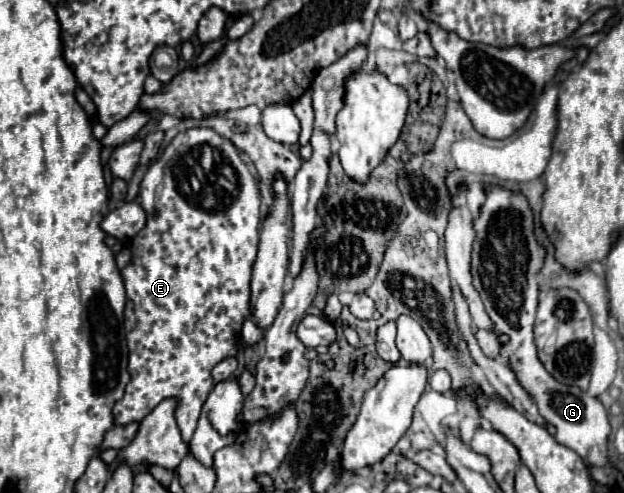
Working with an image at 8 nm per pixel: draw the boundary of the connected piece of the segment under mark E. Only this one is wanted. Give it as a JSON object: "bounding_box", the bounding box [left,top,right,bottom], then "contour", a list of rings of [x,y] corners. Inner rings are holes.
{"bounding_box":[114,127,260,445],"contour":[[[198,127],[198,129],[188,129],[178,133],[172,143],[166,147],[166,151],[148,167],[148,173],[142,179],[140,185],[140,195],[138,195],[138,203],[142,205],[142,209],[146,211],[146,227],[132,239],[130,251],[132,251],[132,261],[122,269],[122,279],[124,279],[124,287],[126,287],[126,311],[124,311],[124,327],[126,327],[126,341],[128,341],[128,349],[130,349],[130,363],[128,363],[128,371],[132,375],[132,381],[126,385],[126,393],[124,397],[114,405],[114,419],[116,425],[128,425],[132,421],[142,421],[162,399],[168,397],[178,397],[180,399],[180,407],[176,409],[176,421],[182,433],[184,443],[188,445],[198,417],[200,417],[200,407],[204,405],[204,399],[208,397],[208,391],[214,387],[212,381],[212,369],[216,363],[220,363],[226,357],[232,357],[238,353],[238,337],[240,337],[240,329],[244,319],[250,315],[250,279],[252,279],[252,265],[256,259],[256,251],[258,251],[258,223],[260,223],[260,191],[258,191],[258,183],[256,179],[250,175],[248,167],[244,165],[244,161],[238,157],[234,145],[220,137],[216,131],[206,129],[206,127]],[[210,147],[216,155],[216,163],[222,165],[212,165],[210,173],[206,173],[200,165],[200,155],[202,149]],[[196,179],[200,181],[200,185],[204,185],[204,189],[194,191],[190,185],[196,183]]]}

